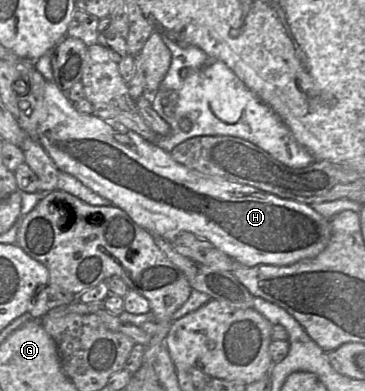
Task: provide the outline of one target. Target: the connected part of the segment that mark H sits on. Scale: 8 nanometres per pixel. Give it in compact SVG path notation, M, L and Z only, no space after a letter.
M46 81L44 101L47 117L38 127L38 142L60 172L72 175L108 199L154 237L170 241L181 232L189 232L209 241L236 263L247 267L261 264L288 266L316 257L328 245L331 235L329 220L310 205L187 168L173 160L169 152L121 124L112 124L94 114L79 112L68 98L67 91L61 91L55 82Z

